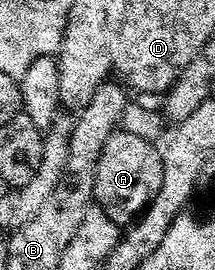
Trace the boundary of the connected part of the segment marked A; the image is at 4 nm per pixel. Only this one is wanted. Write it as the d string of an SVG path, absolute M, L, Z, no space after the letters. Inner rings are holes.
M117 128L102 148L94 177L93 199L110 220L128 224L141 215L162 183L163 156L156 142Z

